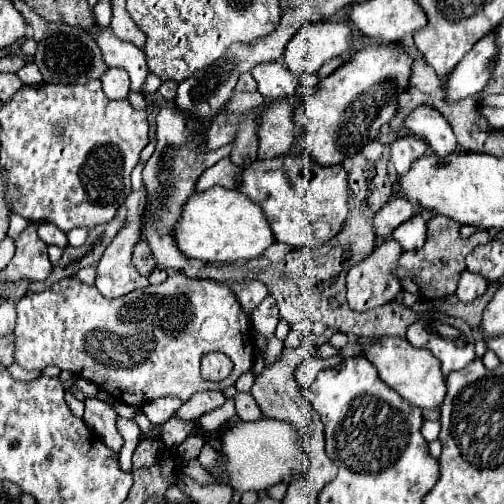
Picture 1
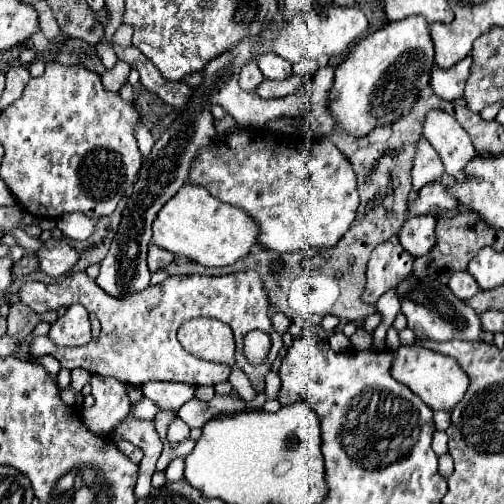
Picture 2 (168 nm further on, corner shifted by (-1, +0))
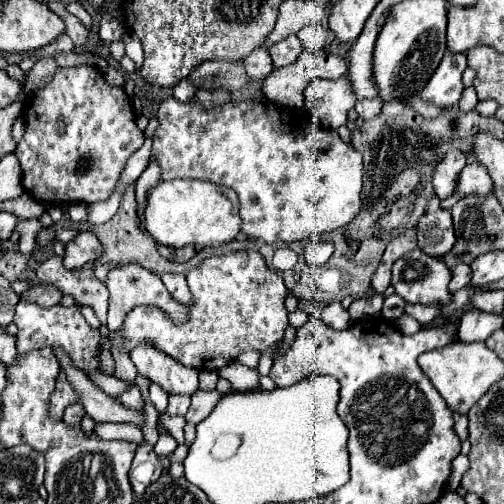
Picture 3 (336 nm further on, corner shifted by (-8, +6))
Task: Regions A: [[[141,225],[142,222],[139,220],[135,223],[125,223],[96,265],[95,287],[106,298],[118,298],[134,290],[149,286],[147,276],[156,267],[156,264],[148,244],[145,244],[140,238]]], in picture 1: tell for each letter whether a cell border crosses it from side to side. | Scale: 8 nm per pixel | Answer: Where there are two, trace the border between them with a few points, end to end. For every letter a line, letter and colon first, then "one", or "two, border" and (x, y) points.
A: two, border (140, 238), (133, 245), (130, 260), (135, 269), (146, 277)

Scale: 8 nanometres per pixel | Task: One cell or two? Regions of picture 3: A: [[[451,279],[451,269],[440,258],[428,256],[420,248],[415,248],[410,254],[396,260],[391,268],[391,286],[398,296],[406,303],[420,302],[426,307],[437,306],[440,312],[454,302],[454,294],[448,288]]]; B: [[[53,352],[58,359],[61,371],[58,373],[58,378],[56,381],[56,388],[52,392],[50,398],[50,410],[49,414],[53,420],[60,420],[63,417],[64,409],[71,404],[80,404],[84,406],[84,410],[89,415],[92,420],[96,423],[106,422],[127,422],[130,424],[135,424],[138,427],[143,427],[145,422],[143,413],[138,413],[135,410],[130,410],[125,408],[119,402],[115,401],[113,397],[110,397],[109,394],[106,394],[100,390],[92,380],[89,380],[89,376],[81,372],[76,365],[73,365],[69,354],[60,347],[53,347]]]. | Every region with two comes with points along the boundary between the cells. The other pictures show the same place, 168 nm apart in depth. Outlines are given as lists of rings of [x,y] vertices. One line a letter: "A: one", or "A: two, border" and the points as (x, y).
A: one
B: two, border (61, 371), (78, 396), (79, 402)

